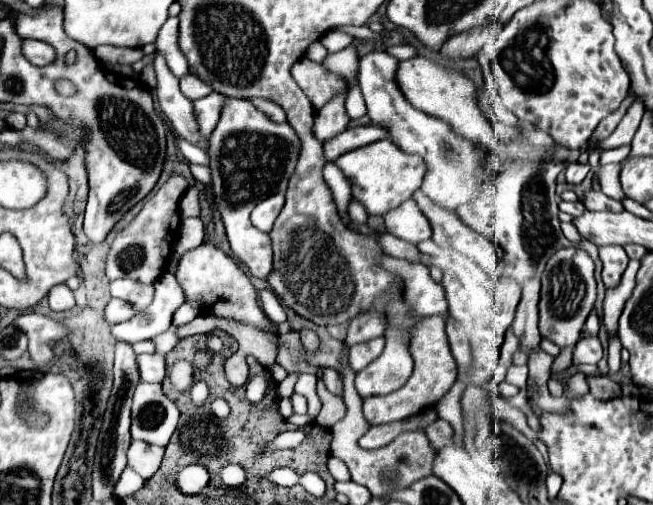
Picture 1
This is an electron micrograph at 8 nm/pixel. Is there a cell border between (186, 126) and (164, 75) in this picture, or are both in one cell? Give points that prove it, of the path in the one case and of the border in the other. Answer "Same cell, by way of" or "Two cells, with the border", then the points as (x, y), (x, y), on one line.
Same cell, by way of (177, 97)

